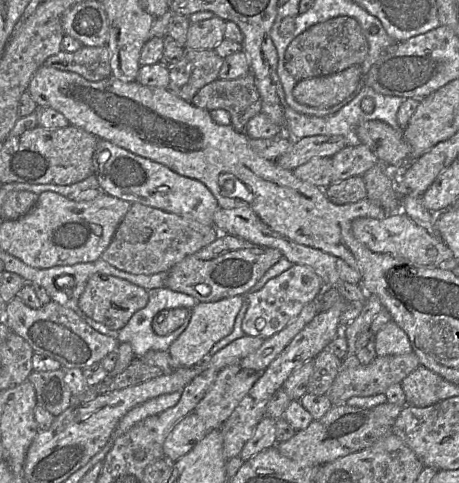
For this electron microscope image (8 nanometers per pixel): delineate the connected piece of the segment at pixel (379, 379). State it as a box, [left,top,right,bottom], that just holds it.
[327,353,418,405]

